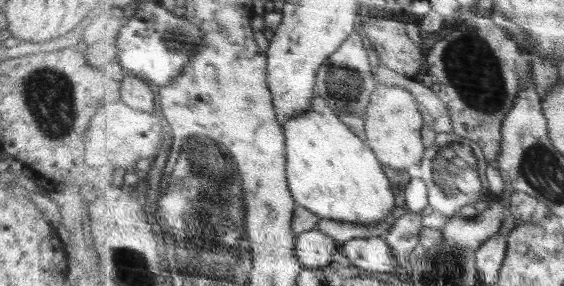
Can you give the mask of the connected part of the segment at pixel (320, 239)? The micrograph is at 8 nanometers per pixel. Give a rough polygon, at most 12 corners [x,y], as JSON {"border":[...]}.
{"border":[[316,228],[298,237],[304,270],[332,265],[339,241]]}

